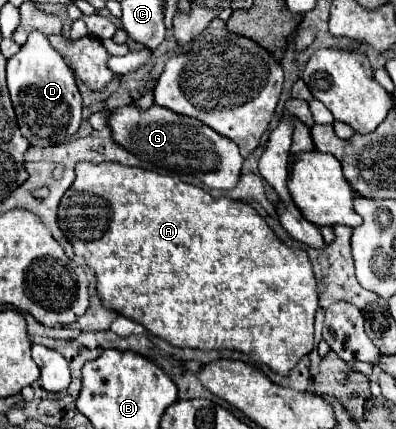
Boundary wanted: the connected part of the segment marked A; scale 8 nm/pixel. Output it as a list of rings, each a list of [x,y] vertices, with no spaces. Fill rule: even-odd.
[[[78,162],[76,164],[76,180],[72,188],[66,192],[66,196],[60,202],[58,208],[58,224],[66,238],[72,242],[74,252],[86,260],[86,264],[96,272],[98,278],[98,292],[102,296],[102,302],[106,308],[140,322],[146,330],[150,330],[154,336],[166,340],[172,346],[178,348],[200,348],[200,350],[240,350],[244,354],[250,354],[256,362],[262,362],[270,366],[274,372],[288,376],[302,356],[312,352],[314,346],[314,314],[318,310],[318,290],[316,290],[316,278],[312,272],[312,264],[304,250],[290,248],[284,242],[278,240],[278,236],[272,232],[272,228],[262,220],[262,216],[244,202],[234,202],[230,198],[212,198],[208,192],[204,192],[198,186],[192,186],[179,178],[171,175],[156,174],[150,170],[130,168],[122,166],[118,162]]]

